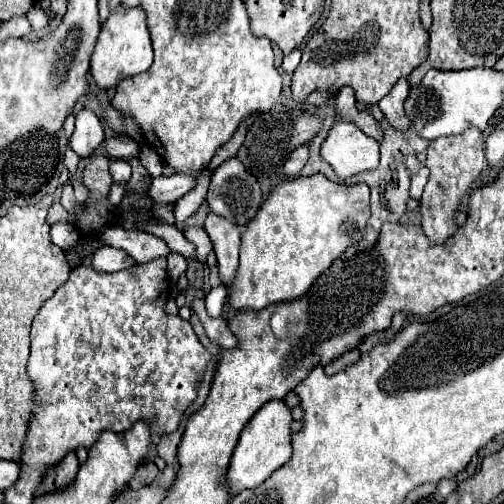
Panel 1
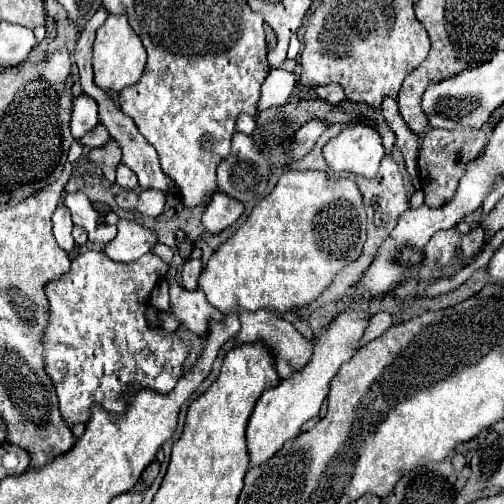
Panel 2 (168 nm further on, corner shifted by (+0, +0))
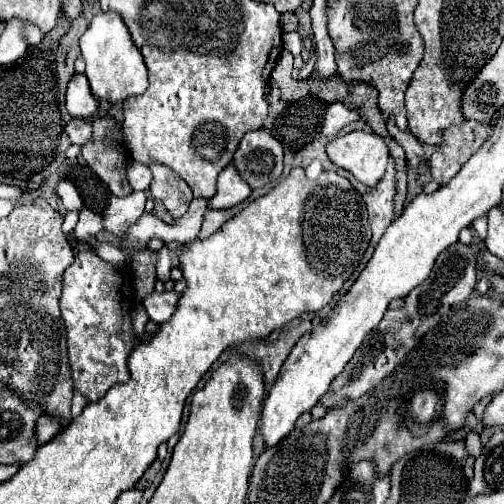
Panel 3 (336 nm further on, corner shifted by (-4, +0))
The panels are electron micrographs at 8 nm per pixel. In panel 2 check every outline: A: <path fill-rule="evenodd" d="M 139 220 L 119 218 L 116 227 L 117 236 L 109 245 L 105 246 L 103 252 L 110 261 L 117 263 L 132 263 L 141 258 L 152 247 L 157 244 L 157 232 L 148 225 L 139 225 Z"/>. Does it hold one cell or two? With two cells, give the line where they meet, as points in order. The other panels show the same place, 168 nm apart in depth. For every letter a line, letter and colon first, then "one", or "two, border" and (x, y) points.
A: one

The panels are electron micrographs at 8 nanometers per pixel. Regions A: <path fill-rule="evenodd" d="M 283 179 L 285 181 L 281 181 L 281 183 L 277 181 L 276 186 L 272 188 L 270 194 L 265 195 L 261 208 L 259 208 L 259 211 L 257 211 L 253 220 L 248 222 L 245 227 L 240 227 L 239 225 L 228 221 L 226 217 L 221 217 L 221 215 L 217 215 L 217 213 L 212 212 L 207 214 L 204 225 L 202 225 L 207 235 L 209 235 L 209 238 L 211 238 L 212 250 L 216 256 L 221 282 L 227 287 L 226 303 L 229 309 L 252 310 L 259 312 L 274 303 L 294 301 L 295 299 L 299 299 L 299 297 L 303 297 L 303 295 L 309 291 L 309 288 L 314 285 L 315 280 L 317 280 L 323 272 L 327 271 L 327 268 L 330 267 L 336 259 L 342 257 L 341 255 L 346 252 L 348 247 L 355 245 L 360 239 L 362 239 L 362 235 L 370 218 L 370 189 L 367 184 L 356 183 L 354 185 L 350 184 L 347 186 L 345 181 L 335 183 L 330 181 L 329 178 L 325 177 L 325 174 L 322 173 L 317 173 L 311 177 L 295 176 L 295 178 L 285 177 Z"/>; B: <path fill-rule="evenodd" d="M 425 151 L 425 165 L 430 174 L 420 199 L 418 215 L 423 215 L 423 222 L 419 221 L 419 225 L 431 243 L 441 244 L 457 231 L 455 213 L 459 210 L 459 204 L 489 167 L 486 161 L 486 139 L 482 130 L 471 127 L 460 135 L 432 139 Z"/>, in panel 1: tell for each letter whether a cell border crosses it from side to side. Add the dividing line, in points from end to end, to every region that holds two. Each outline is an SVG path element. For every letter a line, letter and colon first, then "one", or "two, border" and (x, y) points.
A: two, border (243, 227), (239, 239), (238, 261), (234, 278), (227, 287)
B: one

